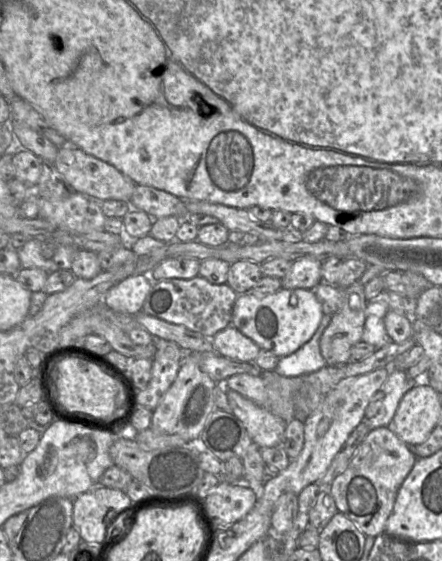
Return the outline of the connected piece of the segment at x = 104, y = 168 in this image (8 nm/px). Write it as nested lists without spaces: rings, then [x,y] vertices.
[[[75,146],[59,147],[55,161],[57,171],[72,186],[75,192],[81,193],[99,202],[120,200],[129,202],[136,184],[109,163],[87,154]]]

